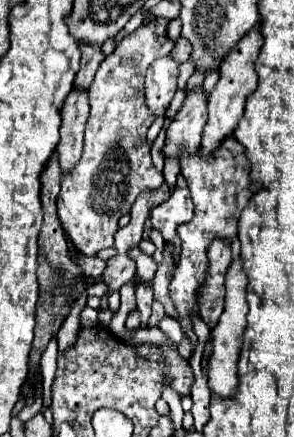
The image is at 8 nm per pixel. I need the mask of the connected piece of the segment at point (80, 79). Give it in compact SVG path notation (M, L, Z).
M81 43L79 47L81 47L81 67L77 71L73 89L75 91L87 91L87 87L91 85L91 81L93 81L93 77L97 73L99 63L105 57L101 53L101 47L93 47L93 45L87 45L87 43Z

